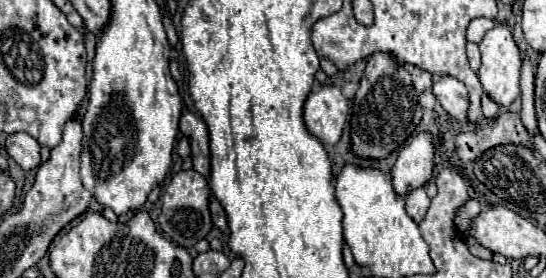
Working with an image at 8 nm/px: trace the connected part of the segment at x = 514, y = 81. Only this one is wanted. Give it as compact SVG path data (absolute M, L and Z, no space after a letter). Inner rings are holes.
M496 25L494 29L490 29L484 35L482 43L480 43L480 53L482 53L482 65L478 69L478 79L480 79L480 83L484 87L484 91L500 107L510 105L520 95L522 57L520 57L520 51L518 51L518 47L514 43L514 37L512 37L508 25Z

